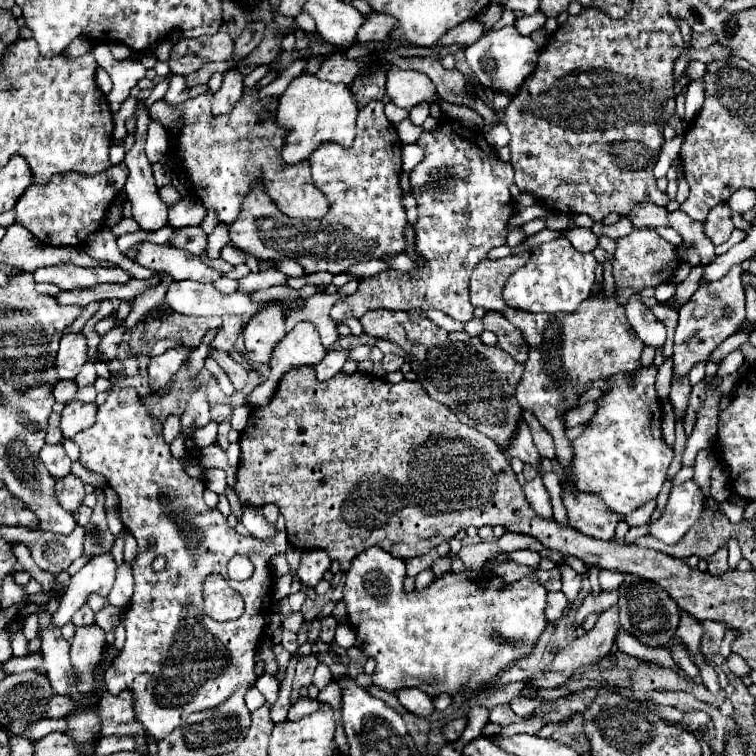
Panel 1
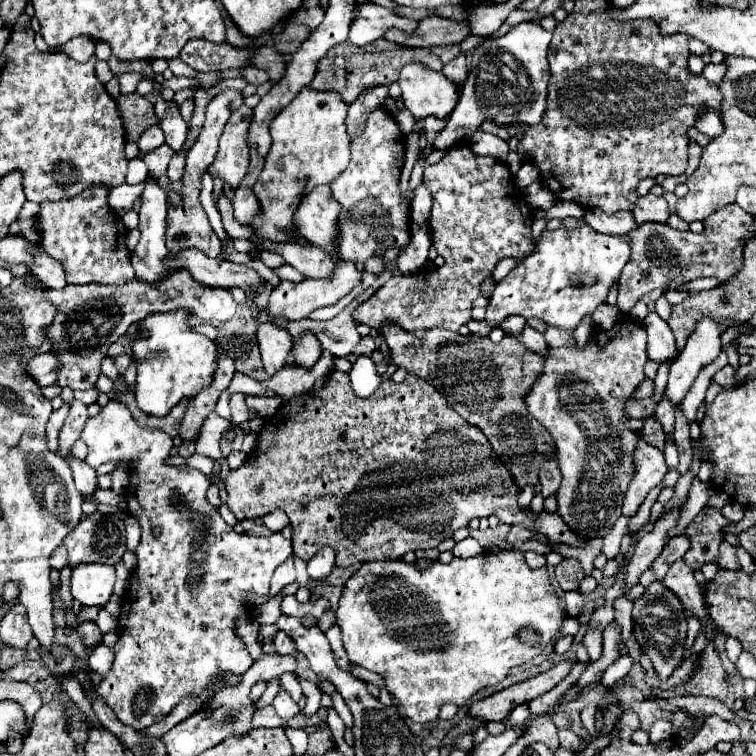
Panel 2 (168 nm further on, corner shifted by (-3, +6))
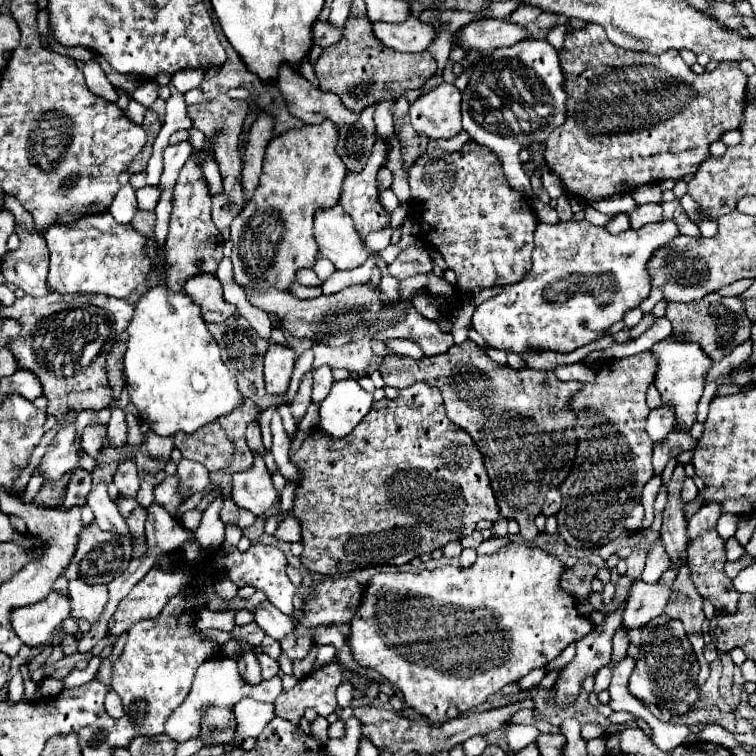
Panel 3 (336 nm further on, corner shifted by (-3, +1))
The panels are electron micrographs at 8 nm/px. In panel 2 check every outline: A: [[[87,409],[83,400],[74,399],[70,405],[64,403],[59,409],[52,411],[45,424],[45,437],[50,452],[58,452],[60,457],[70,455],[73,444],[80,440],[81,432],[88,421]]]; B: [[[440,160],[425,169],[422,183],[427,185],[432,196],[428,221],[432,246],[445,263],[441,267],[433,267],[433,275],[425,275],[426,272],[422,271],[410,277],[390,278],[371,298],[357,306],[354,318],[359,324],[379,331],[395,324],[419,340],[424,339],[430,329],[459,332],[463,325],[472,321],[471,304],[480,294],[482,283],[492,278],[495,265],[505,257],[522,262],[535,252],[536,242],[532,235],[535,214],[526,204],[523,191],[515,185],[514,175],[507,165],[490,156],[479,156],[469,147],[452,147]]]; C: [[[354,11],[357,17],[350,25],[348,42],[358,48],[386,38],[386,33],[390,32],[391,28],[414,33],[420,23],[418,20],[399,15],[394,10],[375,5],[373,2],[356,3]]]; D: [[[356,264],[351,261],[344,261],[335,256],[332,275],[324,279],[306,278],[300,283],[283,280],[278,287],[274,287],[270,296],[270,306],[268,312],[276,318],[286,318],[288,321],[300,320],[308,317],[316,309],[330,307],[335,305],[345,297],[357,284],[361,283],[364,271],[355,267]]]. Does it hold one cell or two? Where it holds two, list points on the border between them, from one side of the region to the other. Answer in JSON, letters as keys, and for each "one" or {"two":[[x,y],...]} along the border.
{"A":{"two":[[70,405],[58,433],[58,451]]},"B":"one","C":"one","D":"one"}

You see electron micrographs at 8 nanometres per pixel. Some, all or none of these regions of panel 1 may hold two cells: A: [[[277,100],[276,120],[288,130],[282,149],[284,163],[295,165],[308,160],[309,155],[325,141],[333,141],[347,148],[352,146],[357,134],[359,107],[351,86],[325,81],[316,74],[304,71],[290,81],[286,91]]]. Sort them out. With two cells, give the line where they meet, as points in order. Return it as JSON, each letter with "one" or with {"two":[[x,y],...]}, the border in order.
{"A":"one"}

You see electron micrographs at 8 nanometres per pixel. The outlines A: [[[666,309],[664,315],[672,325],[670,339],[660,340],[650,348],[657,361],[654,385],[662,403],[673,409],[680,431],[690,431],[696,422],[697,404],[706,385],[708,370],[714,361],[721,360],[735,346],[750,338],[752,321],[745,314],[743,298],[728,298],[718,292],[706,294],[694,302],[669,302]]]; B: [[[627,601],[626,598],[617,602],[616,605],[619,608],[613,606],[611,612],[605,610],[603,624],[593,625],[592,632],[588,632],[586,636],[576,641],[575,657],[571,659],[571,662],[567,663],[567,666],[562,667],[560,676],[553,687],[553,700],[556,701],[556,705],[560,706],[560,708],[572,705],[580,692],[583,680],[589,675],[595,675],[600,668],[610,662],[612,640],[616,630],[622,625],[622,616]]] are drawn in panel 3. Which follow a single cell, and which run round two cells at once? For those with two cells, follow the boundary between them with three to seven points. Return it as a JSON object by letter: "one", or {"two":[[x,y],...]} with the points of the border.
{"A":{"two":[[670,339],[680,338],[685,341],[694,341],[713,361]]},"B":"one"}

